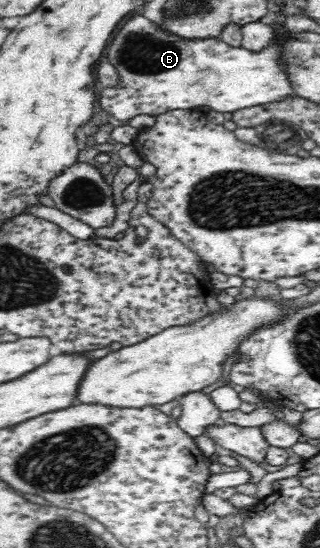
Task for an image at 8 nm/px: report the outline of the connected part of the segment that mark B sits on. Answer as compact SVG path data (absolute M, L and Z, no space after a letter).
M132 16L126 22L120 22L114 34L116 36L112 36L106 46L106 60L116 69L118 80L114 86L104 86L99 102L108 116L113 116L120 122L128 122L138 114L157 117L169 110L202 110L202 106L216 112L233 113L250 106L276 102L288 94L293 94L288 76L278 61L275 41L260 52L252 52L242 46L230 46L218 38L182 38L166 32L163 25L154 24L144 16Z

